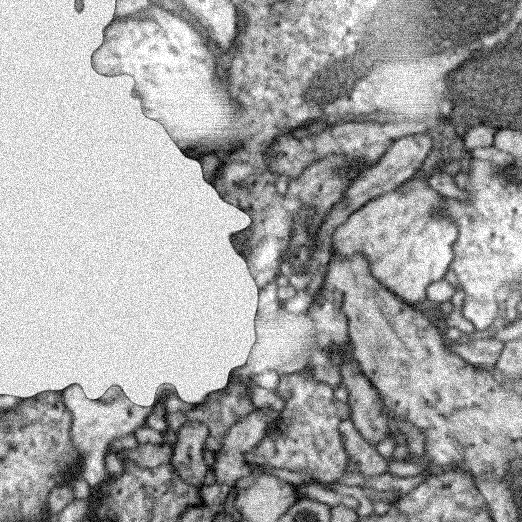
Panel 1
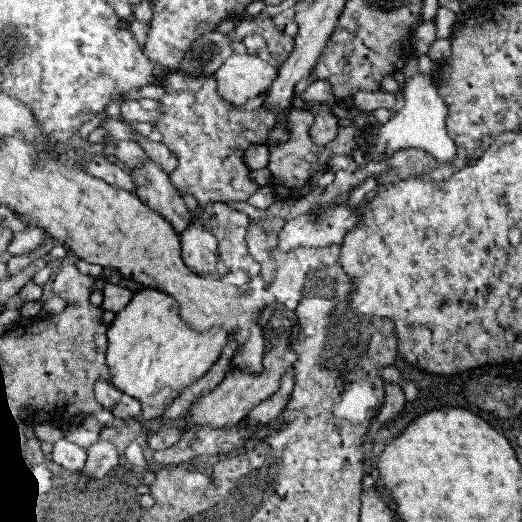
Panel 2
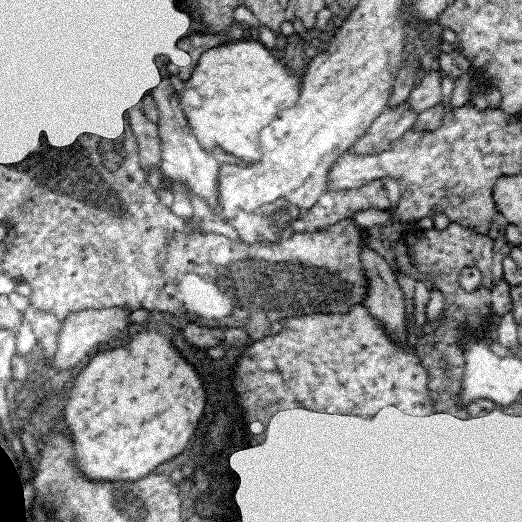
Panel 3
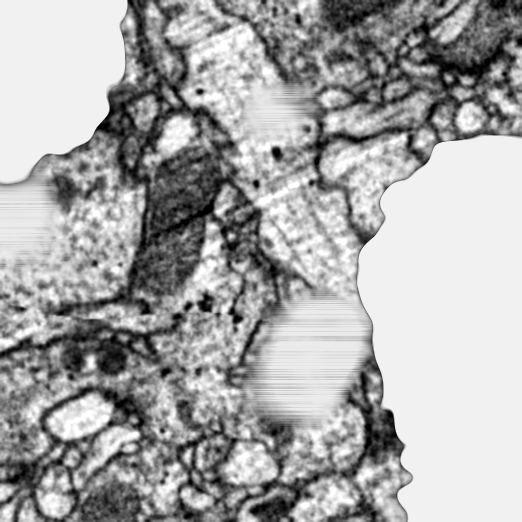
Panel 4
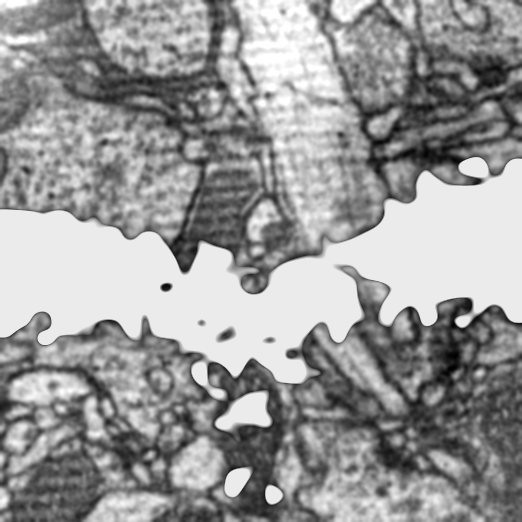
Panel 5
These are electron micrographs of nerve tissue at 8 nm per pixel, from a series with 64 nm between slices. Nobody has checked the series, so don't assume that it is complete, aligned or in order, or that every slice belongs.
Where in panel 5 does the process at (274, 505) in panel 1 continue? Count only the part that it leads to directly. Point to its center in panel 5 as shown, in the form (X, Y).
(199, 466)

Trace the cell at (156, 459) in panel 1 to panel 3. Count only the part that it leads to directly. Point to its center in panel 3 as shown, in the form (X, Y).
(508, 333)

